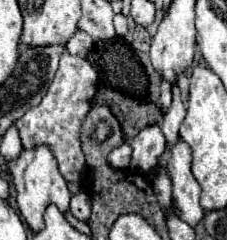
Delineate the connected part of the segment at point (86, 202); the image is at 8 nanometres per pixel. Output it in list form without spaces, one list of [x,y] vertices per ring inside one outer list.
[[[76,193],[72,195],[72,203],[70,203],[70,211],[78,221],[88,221],[92,207],[90,207],[90,199],[86,193]]]

